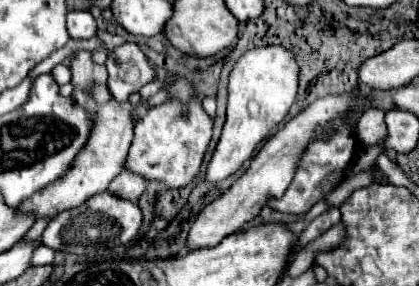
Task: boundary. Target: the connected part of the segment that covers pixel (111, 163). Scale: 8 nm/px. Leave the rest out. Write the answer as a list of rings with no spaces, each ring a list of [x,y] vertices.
[[[114,99],[106,105],[98,105],[98,117],[94,123],[94,131],[90,133],[90,143],[86,143],[82,153],[78,153],[72,171],[66,173],[66,179],[62,179],[62,183],[46,187],[46,191],[38,191],[38,195],[32,195],[26,203],[20,205],[20,211],[34,213],[36,217],[56,217],[58,211],[66,211],[66,207],[78,207],[78,203],[84,203],[86,199],[90,199],[90,195],[106,191],[114,175],[122,173],[124,161],[128,157],[128,149],[134,137],[134,127],[130,127],[132,111],[134,107],[130,103],[120,105]]]

